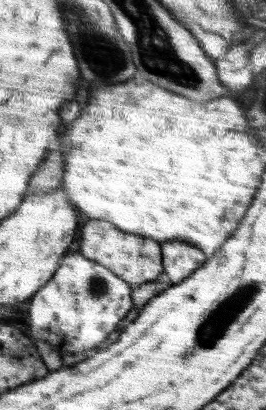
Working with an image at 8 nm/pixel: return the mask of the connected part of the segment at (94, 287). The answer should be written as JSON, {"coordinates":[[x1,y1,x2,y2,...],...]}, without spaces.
{"coordinates":[[73,251,62,259,54,278,30,300,29,331,59,354,87,352,99,346,133,308,131,286,105,265]]}

